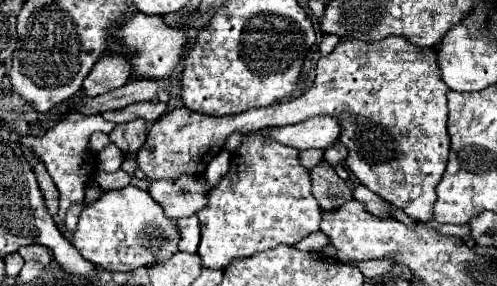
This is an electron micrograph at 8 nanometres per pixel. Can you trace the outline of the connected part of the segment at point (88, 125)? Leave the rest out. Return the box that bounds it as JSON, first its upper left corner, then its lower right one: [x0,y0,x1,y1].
[20,112,114,218]

